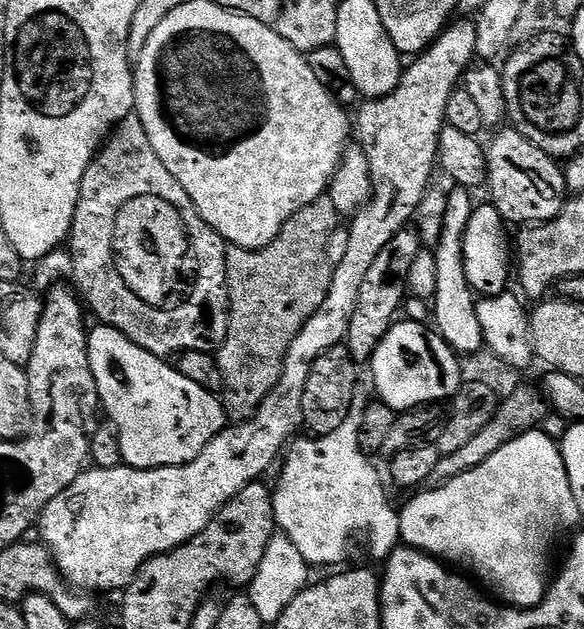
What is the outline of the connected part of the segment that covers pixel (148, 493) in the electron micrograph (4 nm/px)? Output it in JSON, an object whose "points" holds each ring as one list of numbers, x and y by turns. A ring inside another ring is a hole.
{"points":[[457,19,452,22,447,28,441,32,440,37,416,58,417,61,413,66,406,68,401,74,401,82,399,87,395,87,395,91,391,91,391,95,386,97,375,97,366,100,364,104,356,110,355,113,355,137,359,142,361,149,365,152,367,157,367,167,371,167,371,187,373,188,373,195,369,202,360,209,352,218,351,224,348,226,349,238,347,239,347,255,343,255,343,260,339,264,333,266,333,282,329,288,327,299,323,299,323,307,319,307,319,311,315,311,315,315,311,315,311,319,307,319,307,323,299,331,299,335,295,335,295,339,291,343,291,347,287,351,287,359,283,363,283,375,279,375,279,383,275,383,275,387,271,391,271,395,267,395,267,399,263,399,263,403,255,411,255,415,250,421,243,421,240,423,230,424,228,427,221,430,219,435,215,435,215,439,211,439,211,443,207,443,207,447,203,447,203,451,194,461,188,461,185,465,172,465,171,467,159,467,158,469,134,469,133,466,127,464,120,464,113,469,99,469,96,467,86,468,75,479,75,483,71,483,71,487,67,487,59,495,55,495,55,499,51,499,51,503,47,503,47,507,41,512,39,518,39,528,41,530,41,540,49,554,53,556,53,561,57,564,57,569,61,576,65,578,68,585,75,589,80,589,90,595,98,595,97,593,109,593,112,589,123,591,132,583,133,577,140,571,141,565,150,561,152,557,156,557,159,553,166,553,175,547,179,547,183,543,187,543,191,539,195,539,195,535,199,535,209,524,211,519,215,519,215,515,224,507,231,499,235,499,235,495,239,495,239,491,243,491,243,487,247,487,253,481,262,480,266,475,265,472,273,465,273,460,282,456,283,450,294,440,296,429,299,430,303,425,303,391,307,391,307,379,311,375,311,367,315,363,315,359,319,359,319,355,330,353,333,349,338,348,344,342,347,335,347,327,351,327,351,314,355,312,355,303,359,303,359,287,363,287,363,278,367,276,367,270,370,269,371,263,375,263,375,255,379,255,379,251,383,251,383,247,387,247,387,243,391,243,391,239,395,239,395,235,400,229,406,228,410,224,411,219,414,220,418,216,418,210,421,207,421,201,424,200,425,194,430,188,430,184,435,177,435,170,438,168,439,162,437,159,437,144,439,143,439,135,441,130,445,128,447,122,445,119,445,112,447,111,447,99,451,99,451,95,462,84,466,71,474,64,477,57,477,27,472,20]]}

